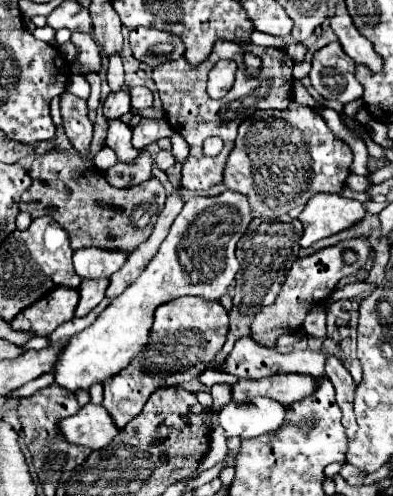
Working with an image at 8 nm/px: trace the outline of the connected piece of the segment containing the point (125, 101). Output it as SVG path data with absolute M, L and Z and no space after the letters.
M123 85L123 89L119 93L109 93L107 101L103 105L103 115L107 121L119 119L121 115L129 113L131 105L129 105L129 87Z

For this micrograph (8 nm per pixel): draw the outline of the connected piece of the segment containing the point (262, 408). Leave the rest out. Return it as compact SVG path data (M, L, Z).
M259 397L259 401L253 403L235 403L231 401L225 405L219 413L219 423L225 429L225 436L251 439L269 431L275 431L283 425L285 407L273 399Z

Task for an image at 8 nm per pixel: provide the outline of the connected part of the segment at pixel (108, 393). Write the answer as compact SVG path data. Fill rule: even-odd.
M181 297L169 303L163 303L155 311L155 323L151 327L151 339L143 353L123 369L111 377L111 381L103 383L105 399L103 407L115 419L117 427L125 427L133 417L139 415L149 395L159 387L177 387L179 383L197 379L209 363L215 359L217 351L223 347L229 331L229 315L221 307L221 303L209 303L199 297ZM195 331L197 339L163 339L169 333L185 333Z

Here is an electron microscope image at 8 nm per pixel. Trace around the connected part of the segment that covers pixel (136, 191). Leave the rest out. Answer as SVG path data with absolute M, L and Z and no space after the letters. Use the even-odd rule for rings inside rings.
M55 151L35 157L29 169L29 177L33 183L21 195L19 211L29 213L31 219L37 219L41 215L53 217L67 231L71 249L95 245L103 249L127 249L131 253L153 231L153 225L167 197L163 185L157 179L149 179L133 189L115 189L105 181L103 175L79 175L79 165L67 167L67 161L79 163L79 159L67 159L67 153L55 155ZM55 159L63 159L65 165L55 165Z

